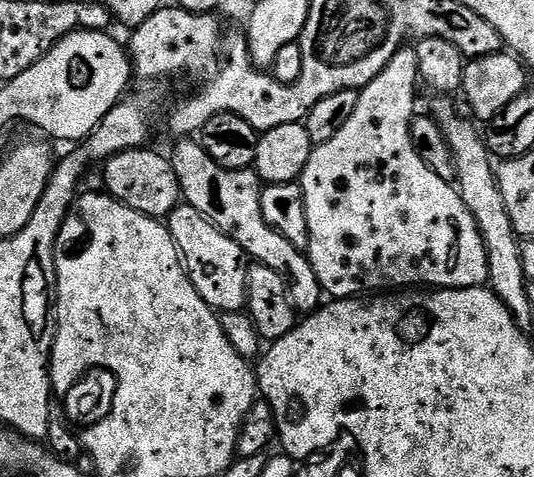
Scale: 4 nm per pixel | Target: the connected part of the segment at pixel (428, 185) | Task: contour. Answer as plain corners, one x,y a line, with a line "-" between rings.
406,44
396,50
395,56
371,80
366,86
362,86
355,104
355,112
347,119
347,124
331,136
331,140
314,145
313,154
307,160
305,171
299,179
303,192
305,193
305,207
307,208
307,228
309,229
309,248
307,257
315,268
315,276
319,280
322,291
330,299
340,300
343,298
355,298
364,295
364,290
369,292
393,292
398,288
444,288
446,290
458,290
459,288
471,288
472,286
485,286
489,280
489,265
487,264
487,252
483,244
483,236
467,208
461,199
461,191
453,182
444,182
419,156
419,152
413,143
411,136
411,120
415,113
413,101
416,100
417,86
419,87
419,75
417,72
417,49
414,45

